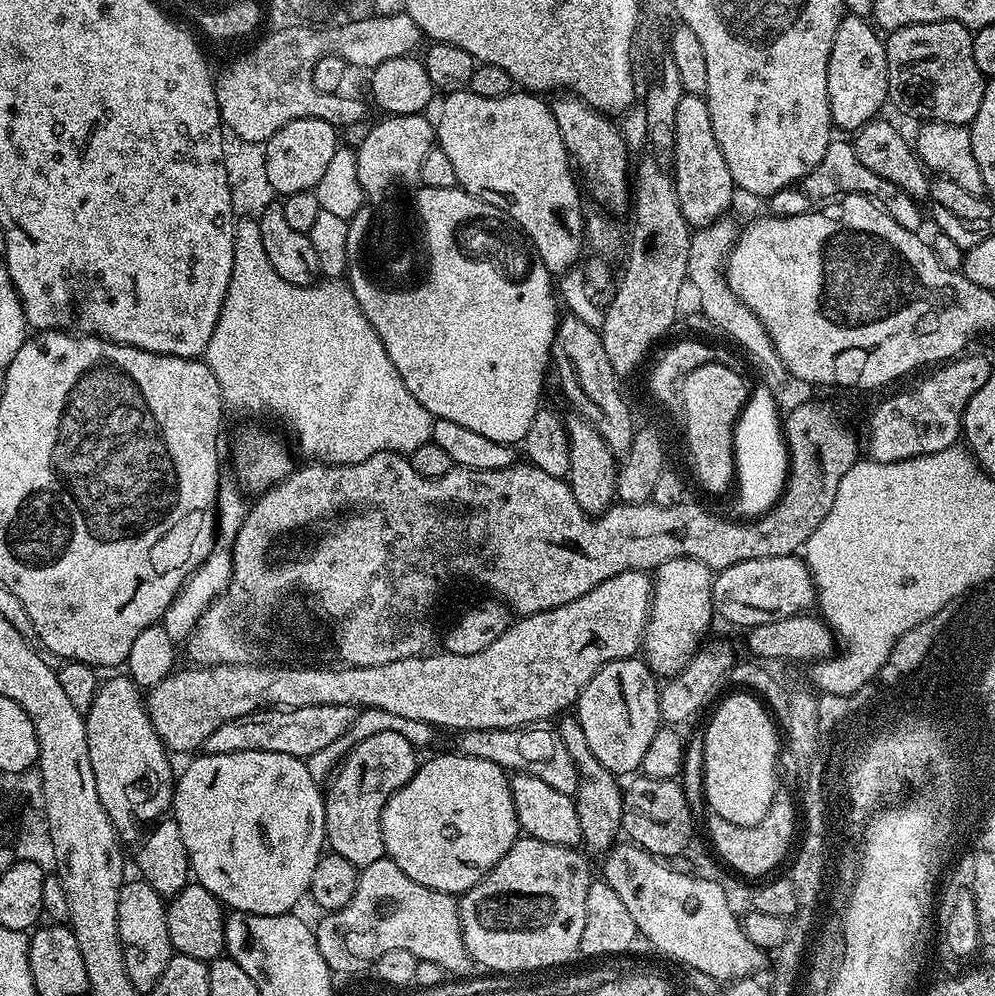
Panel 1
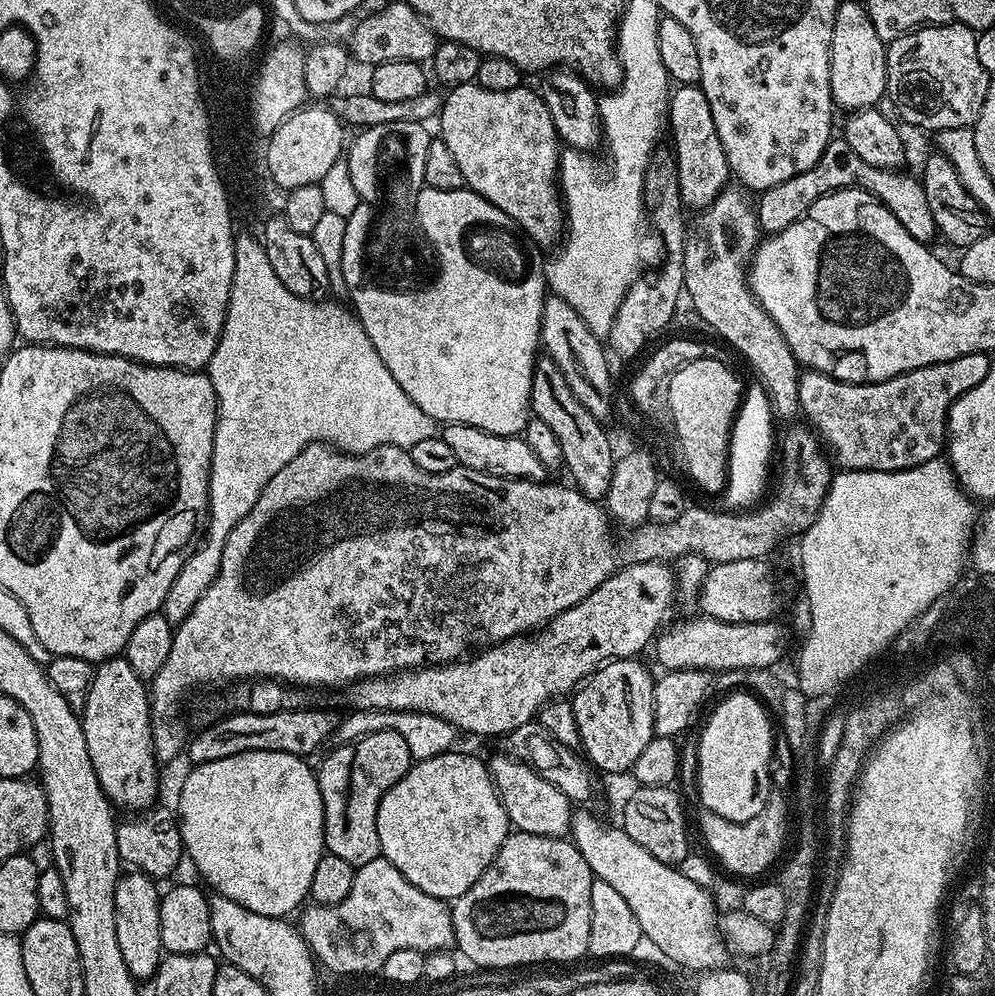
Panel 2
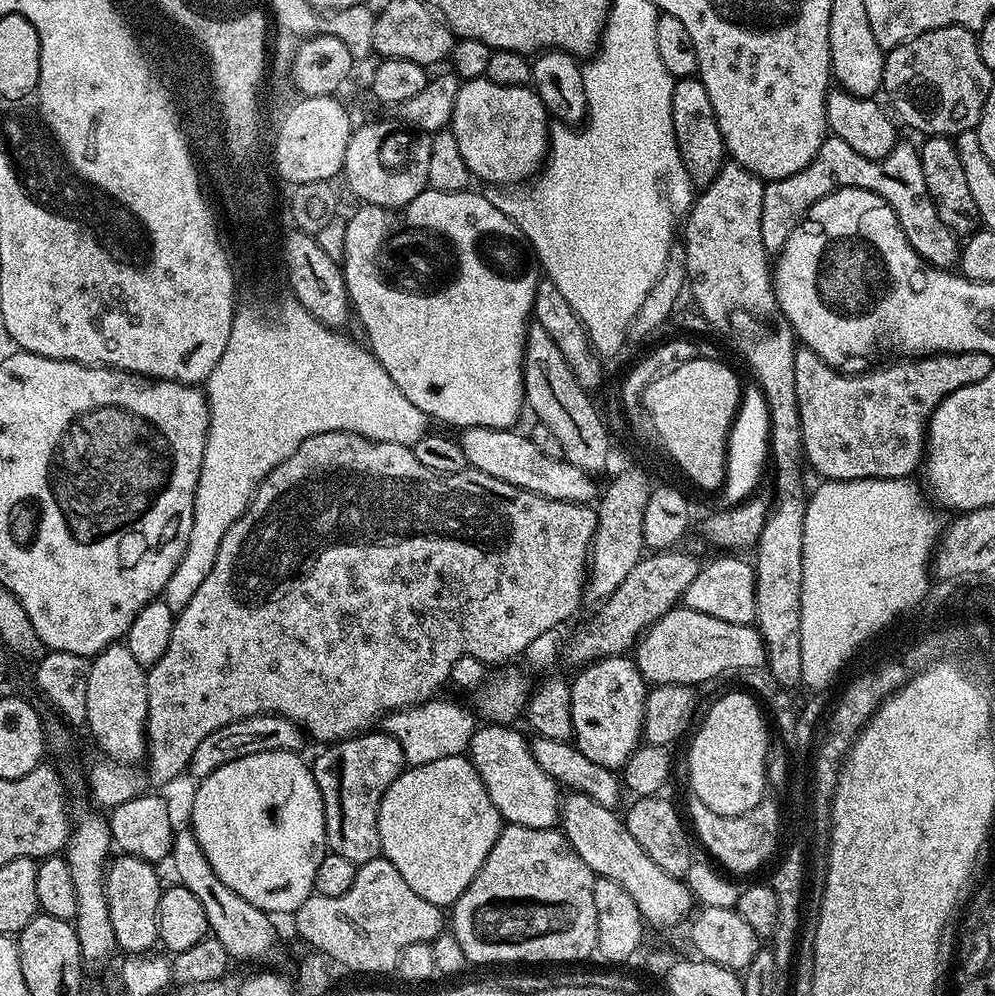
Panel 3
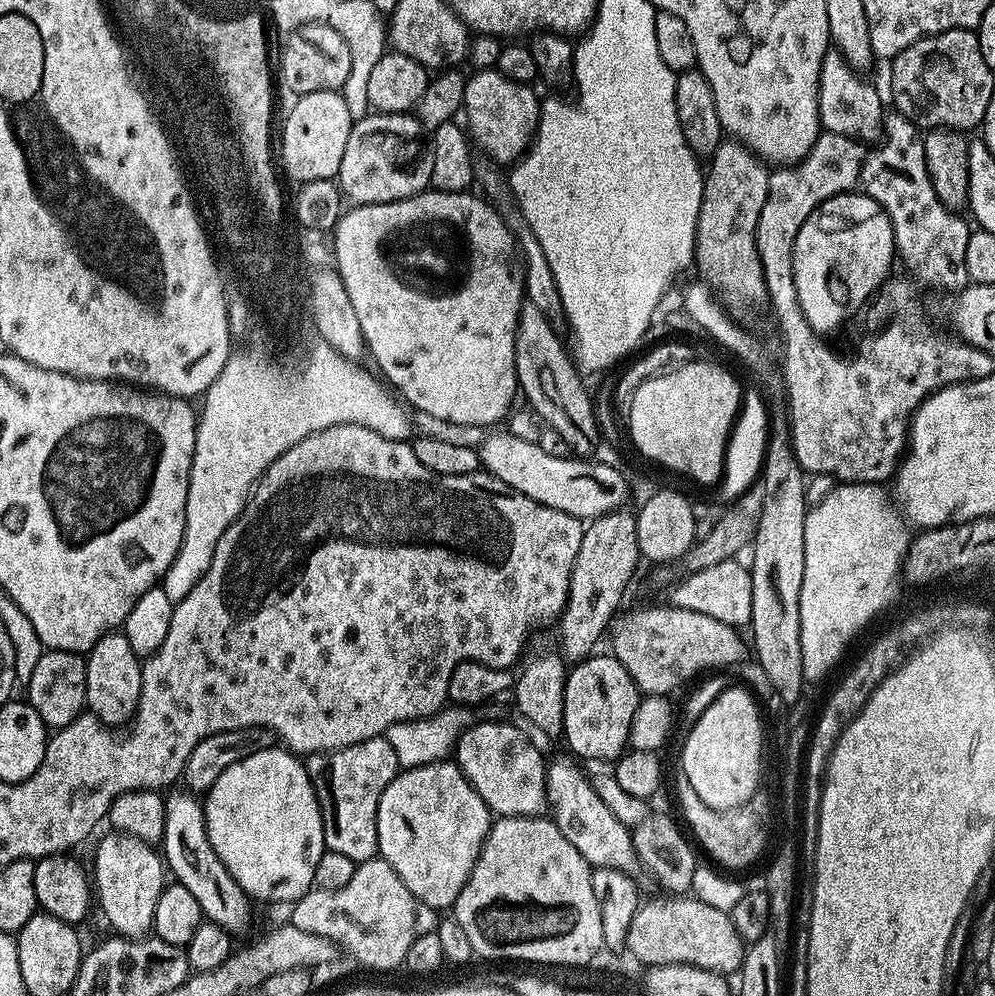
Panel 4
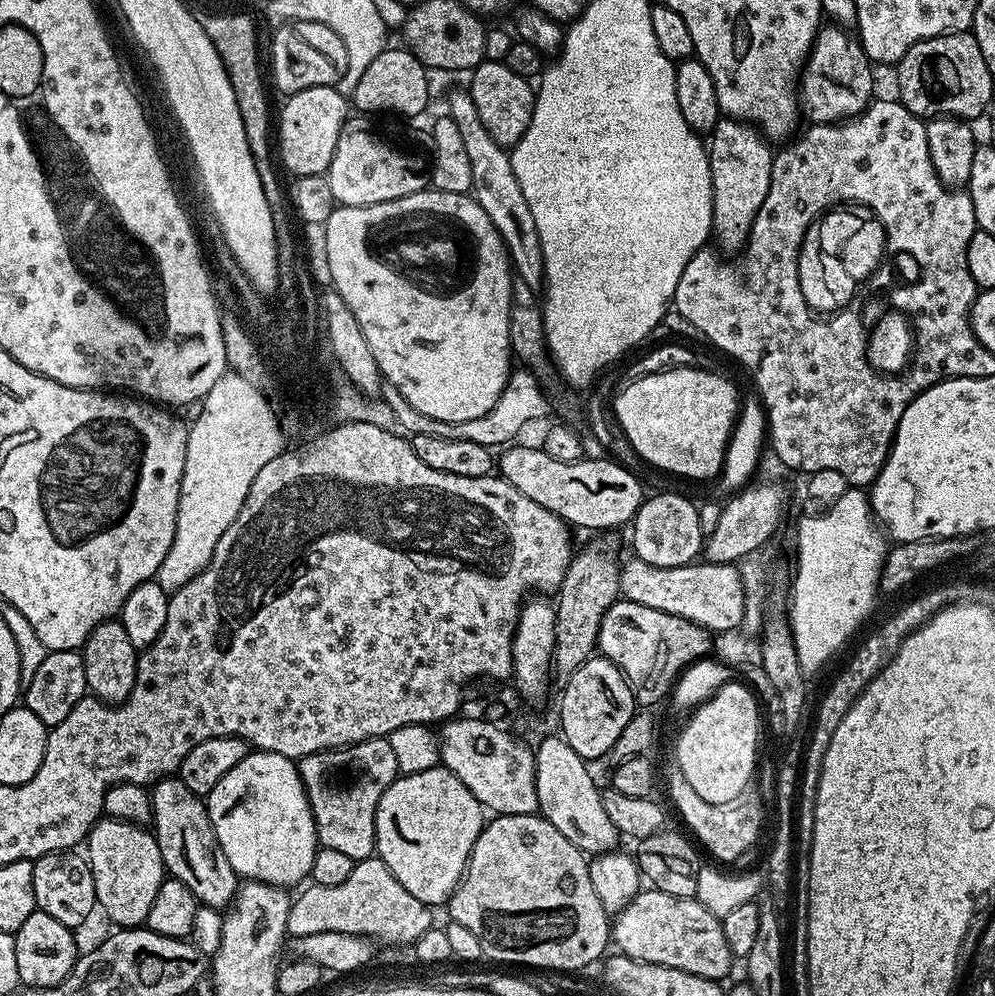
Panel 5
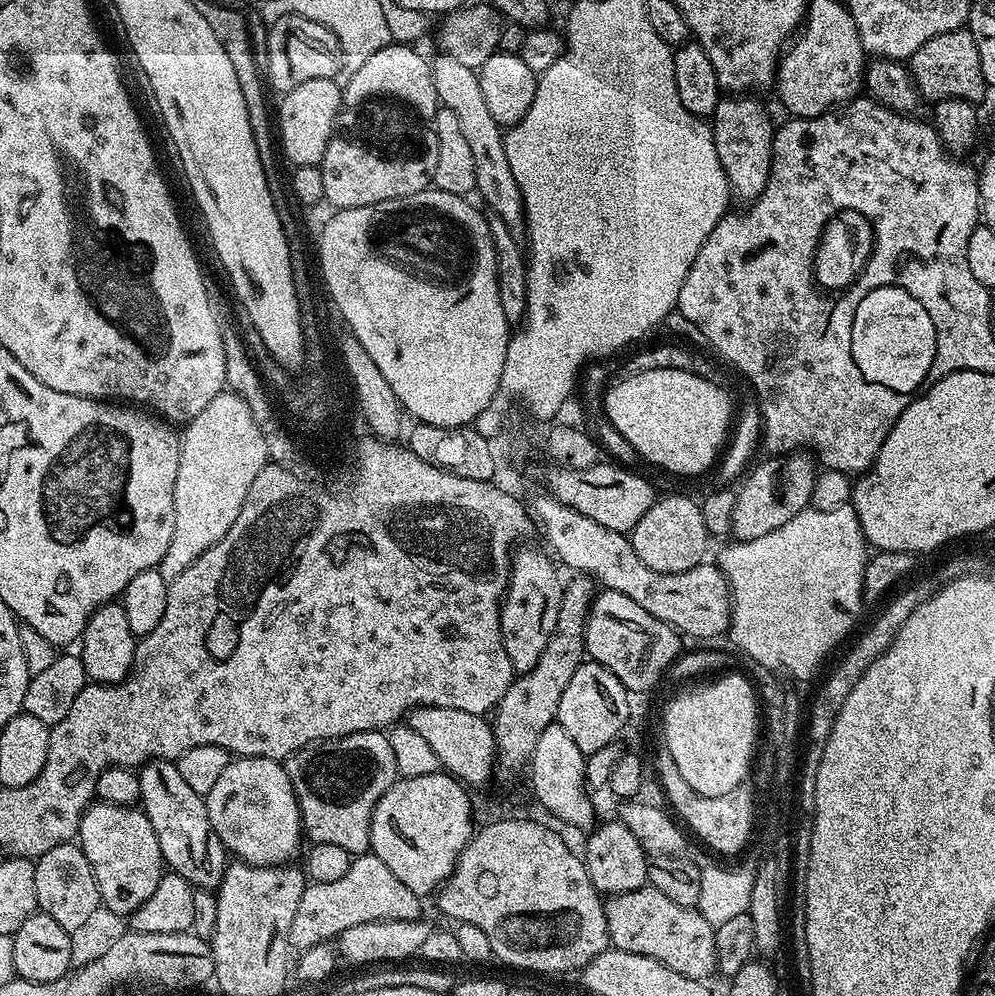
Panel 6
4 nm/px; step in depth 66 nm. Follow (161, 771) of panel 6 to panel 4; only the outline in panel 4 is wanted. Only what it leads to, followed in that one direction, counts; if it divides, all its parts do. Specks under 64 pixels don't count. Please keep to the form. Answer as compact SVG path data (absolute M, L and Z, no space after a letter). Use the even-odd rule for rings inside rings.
M180 790L177 796L168 796L164 802L164 839L162 841L162 859L167 871L174 875L175 883L186 886L190 894L194 894L194 899L198 901L198 906L204 911L204 919L209 924L222 926L222 930L229 934L244 932L248 928L248 923L252 920L252 908L250 897L244 893L242 886L234 882L230 870L222 866L222 858L214 854L214 846L210 846L208 831L204 825L204 805L195 795L187 791Z

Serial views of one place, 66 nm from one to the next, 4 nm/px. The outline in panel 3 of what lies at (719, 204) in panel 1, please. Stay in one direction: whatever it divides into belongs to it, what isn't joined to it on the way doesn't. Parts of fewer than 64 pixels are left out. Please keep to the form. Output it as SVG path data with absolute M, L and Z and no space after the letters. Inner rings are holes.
M680 78L672 85L672 121L678 150L693 185L707 186L726 163L724 139L714 118L714 106L710 106L710 94L699 78Z

